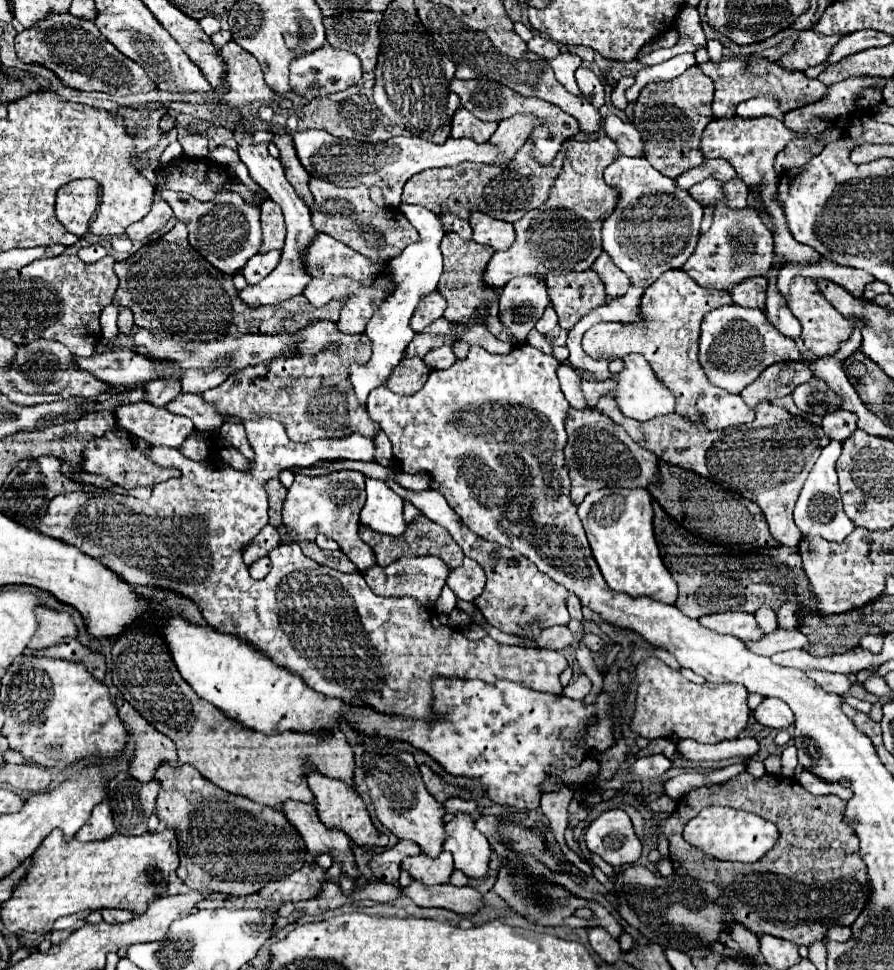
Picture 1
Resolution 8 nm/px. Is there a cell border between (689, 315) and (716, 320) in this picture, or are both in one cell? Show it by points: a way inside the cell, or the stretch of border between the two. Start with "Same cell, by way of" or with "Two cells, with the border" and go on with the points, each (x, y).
Two cells, with the border (733, 303), (720, 306), (708, 312), (702, 320), (699, 337), (699, 361), (714, 386), (723, 388), (730, 394), (740, 394)

